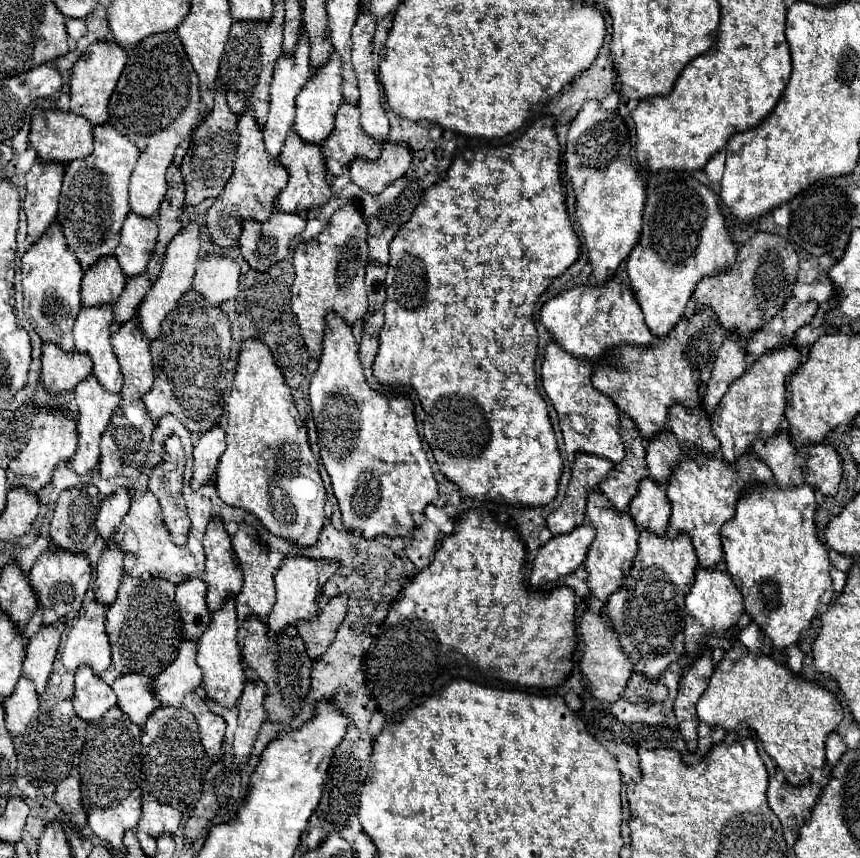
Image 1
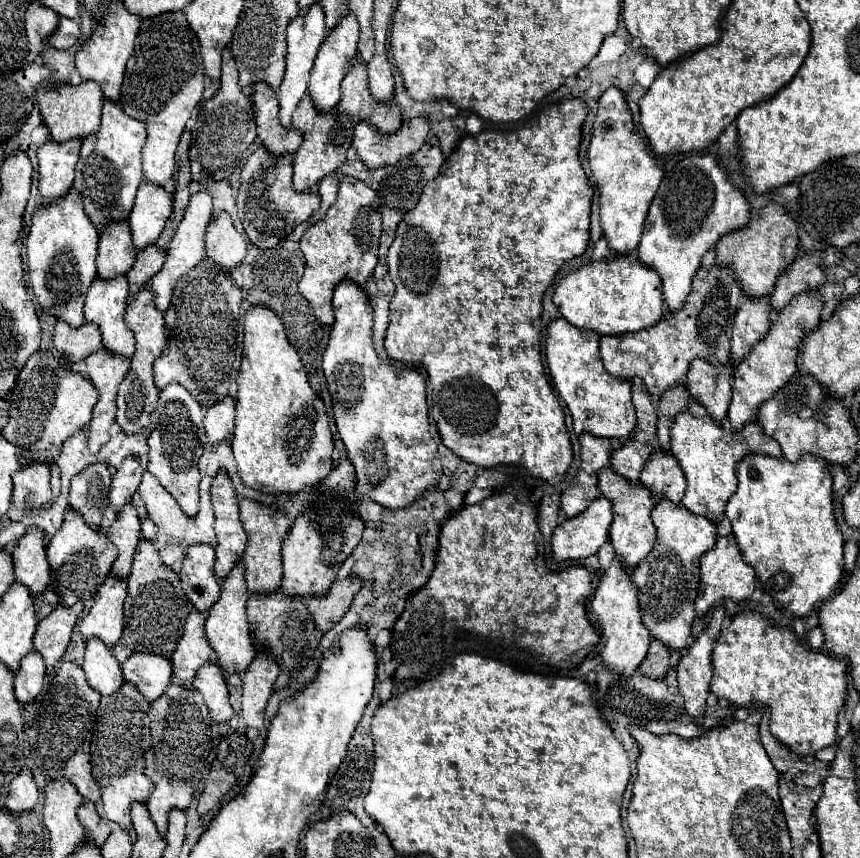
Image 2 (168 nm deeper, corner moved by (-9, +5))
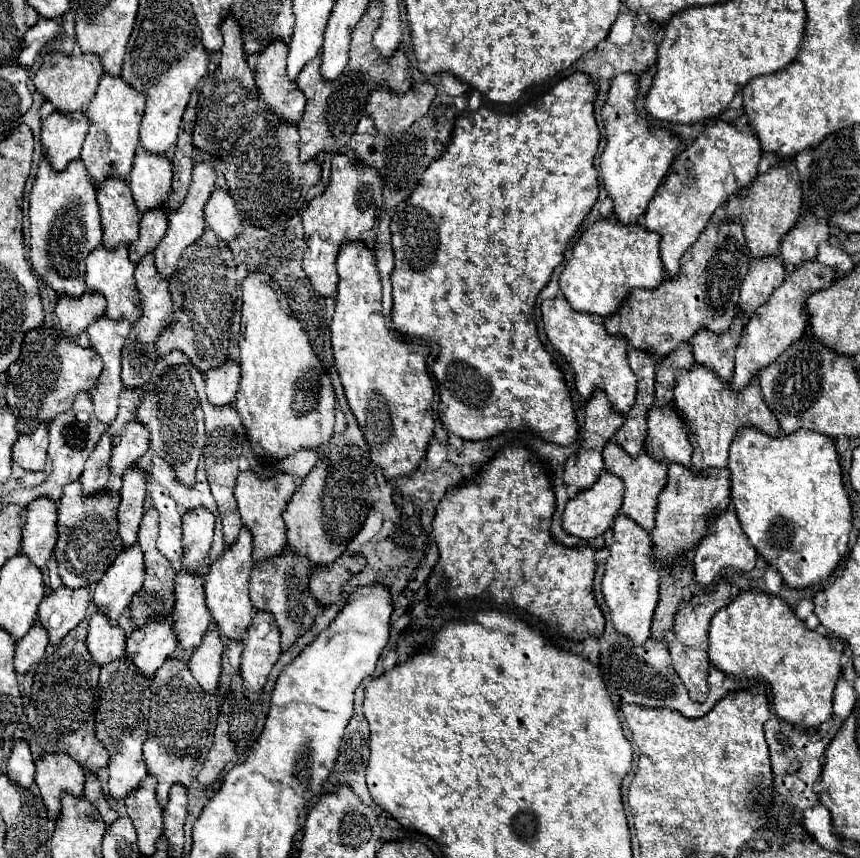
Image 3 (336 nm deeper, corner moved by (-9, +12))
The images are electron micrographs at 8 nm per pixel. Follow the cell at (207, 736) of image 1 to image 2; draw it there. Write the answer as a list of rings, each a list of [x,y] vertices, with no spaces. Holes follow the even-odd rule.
[[[208,663],[200,667],[192,685],[204,695],[204,703],[214,721],[228,721],[234,715],[234,709],[228,703],[228,687],[224,671],[220,671],[220,665]]]

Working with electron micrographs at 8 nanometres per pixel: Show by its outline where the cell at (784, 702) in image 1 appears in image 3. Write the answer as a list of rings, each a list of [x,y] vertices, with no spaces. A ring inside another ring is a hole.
[[[756,590],[740,592],[736,600],[732,600],[726,608],[716,612],[710,624],[708,660],[714,668],[722,670],[726,676],[766,678],[772,686],[774,712],[780,720],[812,730],[832,718],[832,694],[840,678],[840,652],[830,644],[826,636],[808,630],[806,624],[798,616],[794,616],[792,608],[778,596],[768,596]]]

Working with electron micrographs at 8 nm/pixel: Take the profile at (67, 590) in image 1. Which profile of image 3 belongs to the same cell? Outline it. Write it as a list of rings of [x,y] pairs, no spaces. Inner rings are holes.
[[[78,480],[64,486],[64,496],[58,506],[58,542],[54,548],[54,558],[66,588],[94,586],[108,570],[108,564],[112,564],[112,560],[116,560],[116,556],[124,550],[116,522],[116,508],[120,502],[118,498],[118,494],[106,492],[102,496],[84,496],[80,492]]]

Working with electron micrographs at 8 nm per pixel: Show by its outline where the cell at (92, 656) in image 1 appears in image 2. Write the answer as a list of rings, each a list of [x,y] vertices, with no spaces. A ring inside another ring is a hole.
[[[108,575],[98,589],[92,609],[80,623],[82,637],[100,637],[108,647],[114,647],[116,641],[122,637],[124,629],[124,599],[126,579]]]

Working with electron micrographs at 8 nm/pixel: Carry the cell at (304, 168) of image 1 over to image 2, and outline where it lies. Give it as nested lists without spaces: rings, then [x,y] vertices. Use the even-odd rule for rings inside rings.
[[[306,99],[298,103],[296,111],[292,115],[293,127],[300,131],[303,137],[302,145],[294,153],[294,187],[296,191],[310,191],[318,185],[318,181],[330,173],[334,173],[344,161],[346,151],[352,145],[352,135],[346,129],[346,119],[334,119],[338,117],[338,111],[322,113],[312,107],[312,99]]]

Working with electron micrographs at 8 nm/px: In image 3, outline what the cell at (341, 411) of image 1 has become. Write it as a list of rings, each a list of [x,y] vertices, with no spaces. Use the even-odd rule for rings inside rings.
[[[348,242],[342,246],[338,254],[338,294],[336,294],[336,312],[332,316],[330,332],[332,332],[332,352],[336,370],[340,374],[344,394],[348,400],[350,412],[356,416],[362,436],[370,448],[370,460],[378,468],[382,468],[386,480],[394,480],[398,476],[410,476],[422,464],[426,450],[434,436],[434,418],[432,418],[432,400],[434,388],[432,380],[426,372],[426,356],[430,348],[418,342],[404,342],[404,338],[390,334],[382,316],[382,290],[380,276],[376,272],[374,252],[360,244]]]

